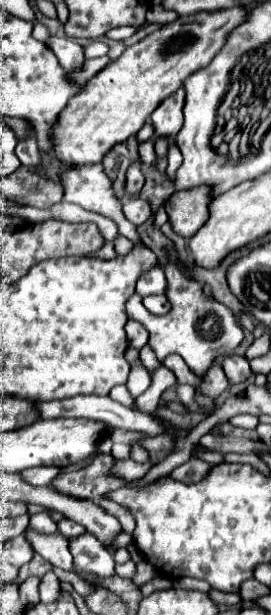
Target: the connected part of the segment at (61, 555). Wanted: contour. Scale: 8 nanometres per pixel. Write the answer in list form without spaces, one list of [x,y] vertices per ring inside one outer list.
[[[28,529],[26,531],[26,539],[30,541],[30,545],[34,547],[36,553],[40,553],[48,563],[52,563],[54,567],[60,567],[64,571],[72,571],[74,561],[72,561],[72,553],[68,549],[68,539],[60,533],[54,535],[42,535],[38,531]]]

